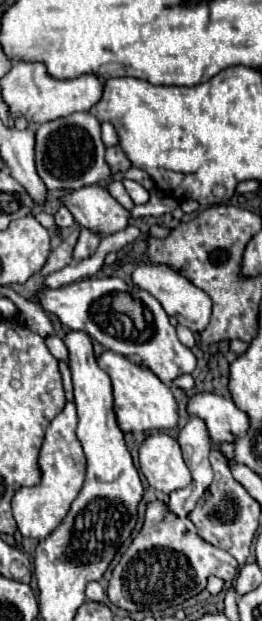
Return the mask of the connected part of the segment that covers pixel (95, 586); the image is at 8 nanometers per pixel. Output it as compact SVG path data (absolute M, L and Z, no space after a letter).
M89 583L85 593L87 593L87 599L89 599L89 601L103 603L103 599L105 599L105 591L103 591L103 587L101 587L99 583Z

